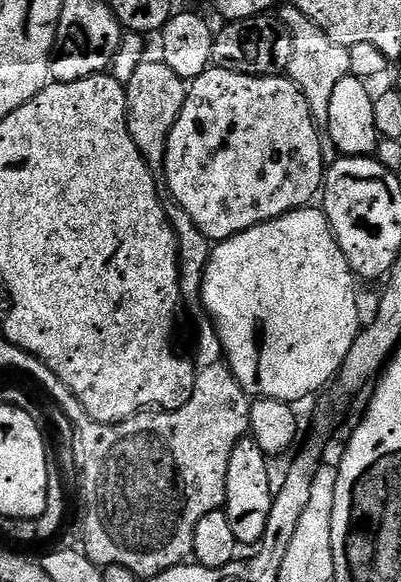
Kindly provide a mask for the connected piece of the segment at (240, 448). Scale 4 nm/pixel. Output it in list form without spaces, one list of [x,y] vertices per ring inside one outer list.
[[[247,435],[236,443],[232,459],[228,459],[228,483],[226,484],[226,503],[224,512],[232,526],[232,535],[236,535],[239,546],[257,546],[266,534],[268,515],[272,511],[275,490],[270,489],[271,462],[260,451],[260,443]]]

